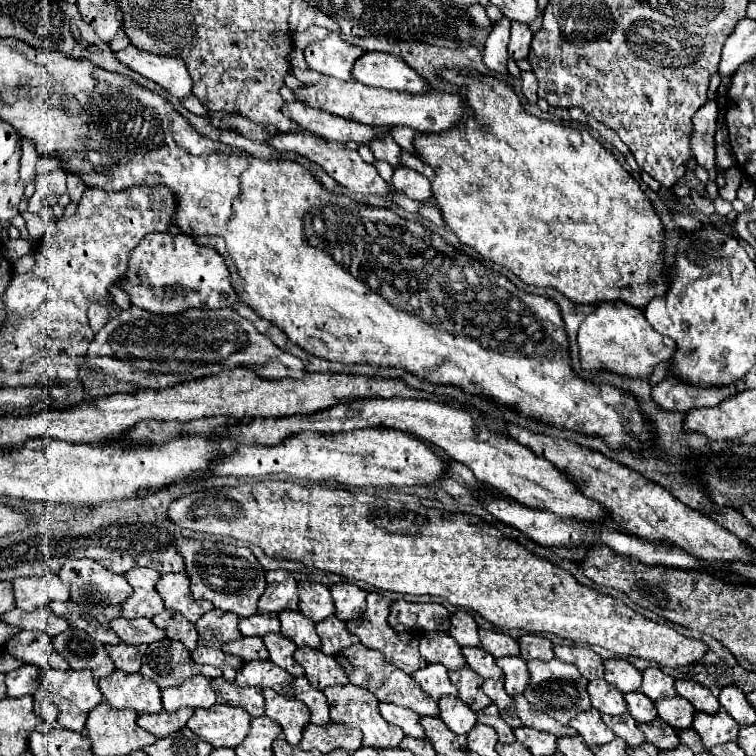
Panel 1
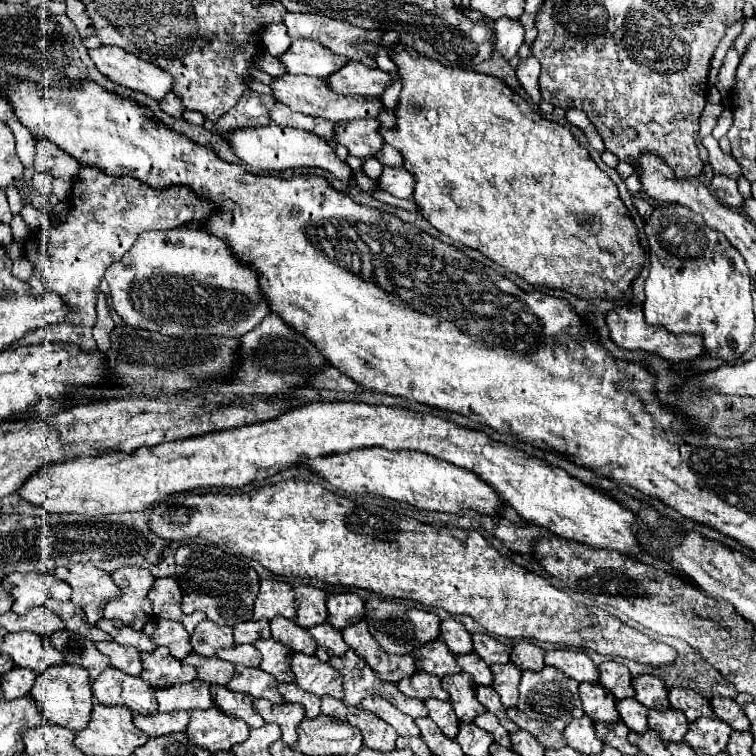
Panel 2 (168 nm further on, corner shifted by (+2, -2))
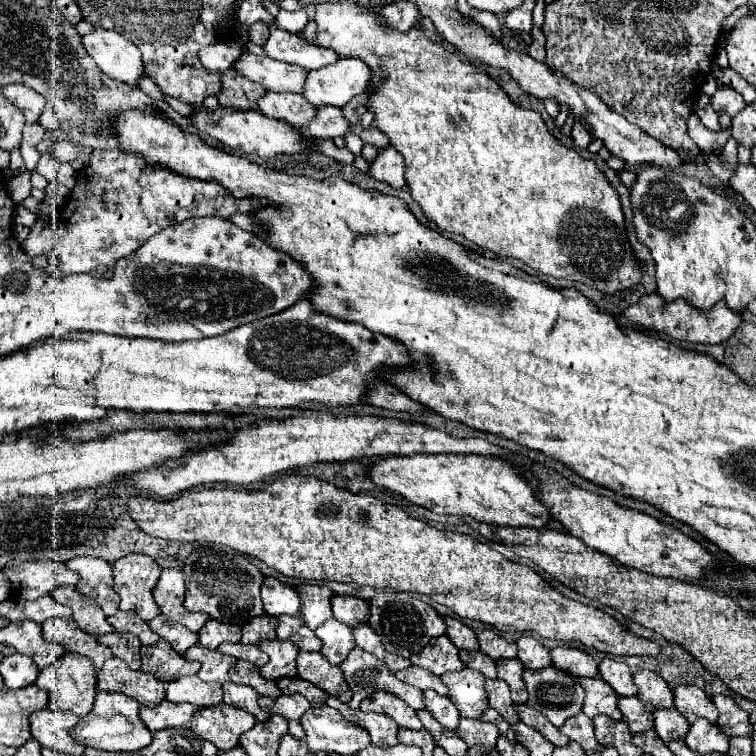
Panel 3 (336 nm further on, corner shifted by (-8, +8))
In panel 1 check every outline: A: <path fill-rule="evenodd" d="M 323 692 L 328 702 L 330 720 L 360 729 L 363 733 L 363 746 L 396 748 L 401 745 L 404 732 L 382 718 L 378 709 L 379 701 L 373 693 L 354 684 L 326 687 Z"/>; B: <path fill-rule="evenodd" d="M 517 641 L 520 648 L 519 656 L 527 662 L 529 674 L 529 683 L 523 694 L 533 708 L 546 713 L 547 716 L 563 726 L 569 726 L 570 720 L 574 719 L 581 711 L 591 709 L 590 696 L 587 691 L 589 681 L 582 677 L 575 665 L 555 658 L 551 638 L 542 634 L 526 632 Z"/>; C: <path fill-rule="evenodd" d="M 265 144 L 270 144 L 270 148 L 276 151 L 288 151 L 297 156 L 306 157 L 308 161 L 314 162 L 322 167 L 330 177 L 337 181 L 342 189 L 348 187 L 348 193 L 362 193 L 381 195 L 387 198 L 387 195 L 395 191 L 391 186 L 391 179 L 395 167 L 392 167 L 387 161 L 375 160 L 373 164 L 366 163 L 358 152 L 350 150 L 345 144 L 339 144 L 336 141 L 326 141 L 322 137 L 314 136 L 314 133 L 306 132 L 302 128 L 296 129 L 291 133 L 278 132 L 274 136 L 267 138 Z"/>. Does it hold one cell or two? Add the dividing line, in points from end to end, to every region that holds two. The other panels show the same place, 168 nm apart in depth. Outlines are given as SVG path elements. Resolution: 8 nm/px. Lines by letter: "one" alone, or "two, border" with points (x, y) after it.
A: one
B: two, border (554, 658), (549, 660), (534, 658), (527, 662)
C: two, border (373, 163), (375, 170), (390, 184)

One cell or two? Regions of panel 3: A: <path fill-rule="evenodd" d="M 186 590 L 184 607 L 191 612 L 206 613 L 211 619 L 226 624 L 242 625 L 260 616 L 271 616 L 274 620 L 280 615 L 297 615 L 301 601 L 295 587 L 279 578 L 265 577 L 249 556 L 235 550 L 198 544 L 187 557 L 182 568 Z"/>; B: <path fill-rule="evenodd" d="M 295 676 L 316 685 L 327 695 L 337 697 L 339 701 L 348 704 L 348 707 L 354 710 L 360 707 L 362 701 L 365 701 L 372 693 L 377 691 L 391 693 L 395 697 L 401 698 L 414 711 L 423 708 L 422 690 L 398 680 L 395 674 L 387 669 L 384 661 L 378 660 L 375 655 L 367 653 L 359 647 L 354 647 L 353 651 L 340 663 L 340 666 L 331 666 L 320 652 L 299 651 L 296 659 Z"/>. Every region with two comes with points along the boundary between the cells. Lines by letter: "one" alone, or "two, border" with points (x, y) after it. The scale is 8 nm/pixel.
A: two, border (265, 578), (259, 588), (259, 596), (264, 614)
B: two, border (339, 666), (342, 679), (350, 692), (350, 700), (346, 703)

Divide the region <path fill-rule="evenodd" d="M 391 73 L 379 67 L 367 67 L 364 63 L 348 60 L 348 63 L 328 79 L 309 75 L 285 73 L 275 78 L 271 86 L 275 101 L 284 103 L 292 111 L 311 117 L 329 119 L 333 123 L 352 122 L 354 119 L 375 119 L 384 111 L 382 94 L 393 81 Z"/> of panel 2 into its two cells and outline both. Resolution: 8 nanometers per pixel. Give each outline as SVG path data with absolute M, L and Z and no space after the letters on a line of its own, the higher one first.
M348 60L342 69L328 77L327 83L335 93L341 95L380 98L393 78L391 73L379 67L367 67L364 63Z
M286 72L285 75L275 78L271 86L275 101L284 103L284 106L297 113L329 119L333 123L352 122L354 119L378 120L378 115L384 111L384 103L382 103L381 98L335 93L324 78L310 77L309 75L291 75L291 73Z

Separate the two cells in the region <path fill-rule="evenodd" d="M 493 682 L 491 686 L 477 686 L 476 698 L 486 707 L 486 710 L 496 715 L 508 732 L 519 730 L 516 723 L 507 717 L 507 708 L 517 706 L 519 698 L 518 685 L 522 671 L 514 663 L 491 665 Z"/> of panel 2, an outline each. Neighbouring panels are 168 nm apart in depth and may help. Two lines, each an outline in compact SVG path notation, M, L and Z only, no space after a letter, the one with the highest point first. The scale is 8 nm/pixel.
M512 662L505 663L504 665L491 665L490 669L493 676L491 686L500 696L501 703L506 708L517 706L519 698L518 685L523 673L521 669Z
M477 686L476 698L478 698L478 701L486 707L486 710L492 712L493 715L496 715L496 718L499 719L499 722L503 724L508 732L519 730L516 723L512 722L510 718L507 717L507 708L501 703L500 696L492 686Z

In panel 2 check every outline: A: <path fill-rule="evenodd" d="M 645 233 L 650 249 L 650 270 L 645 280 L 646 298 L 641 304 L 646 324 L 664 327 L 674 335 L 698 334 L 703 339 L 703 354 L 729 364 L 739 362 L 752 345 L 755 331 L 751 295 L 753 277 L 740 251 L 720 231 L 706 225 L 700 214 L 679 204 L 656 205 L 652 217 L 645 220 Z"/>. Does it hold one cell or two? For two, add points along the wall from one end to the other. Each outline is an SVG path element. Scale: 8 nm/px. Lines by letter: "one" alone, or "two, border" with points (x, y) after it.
A: one

